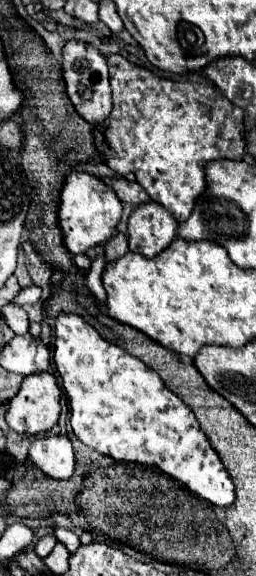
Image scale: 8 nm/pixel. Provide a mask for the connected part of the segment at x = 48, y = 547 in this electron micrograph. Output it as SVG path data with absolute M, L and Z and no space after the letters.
M45 536L45 538L41 538L41 540L35 544L35 554L37 554L41 560L45 560L45 558L51 554L55 542L57 542L55 536Z

